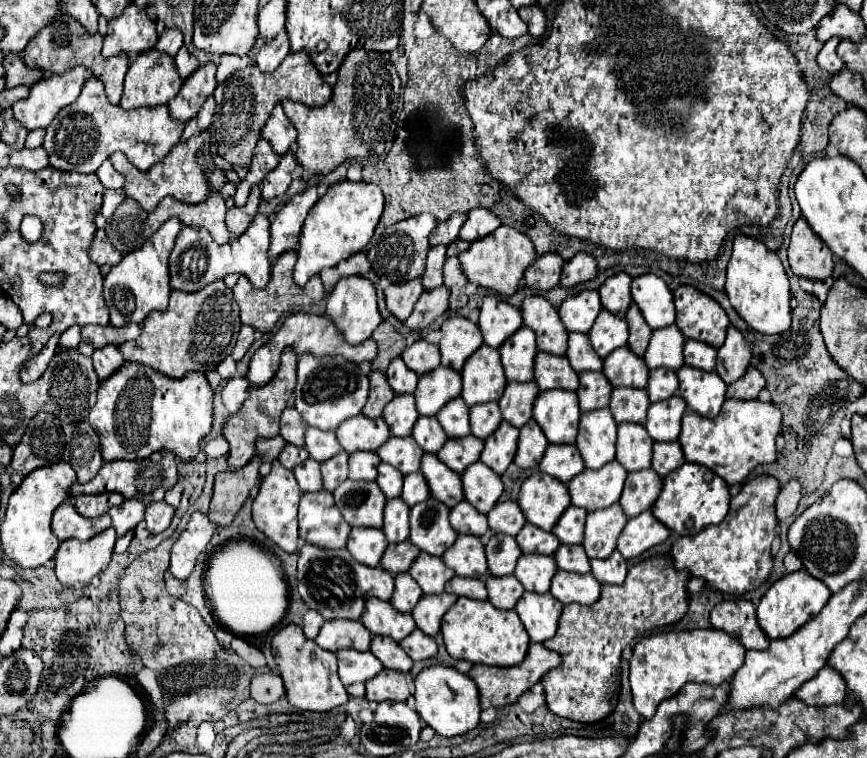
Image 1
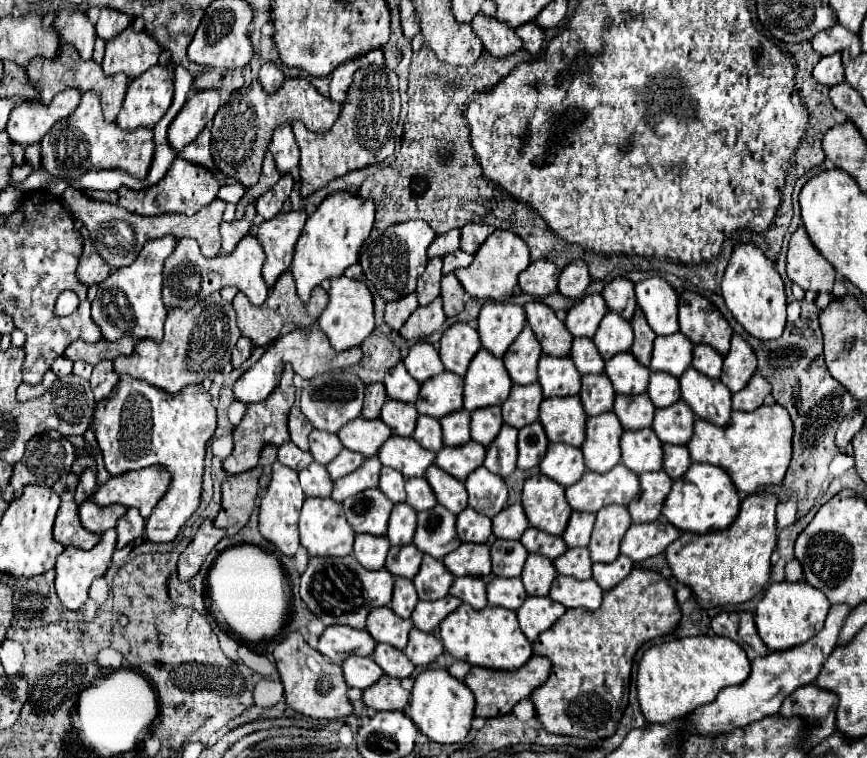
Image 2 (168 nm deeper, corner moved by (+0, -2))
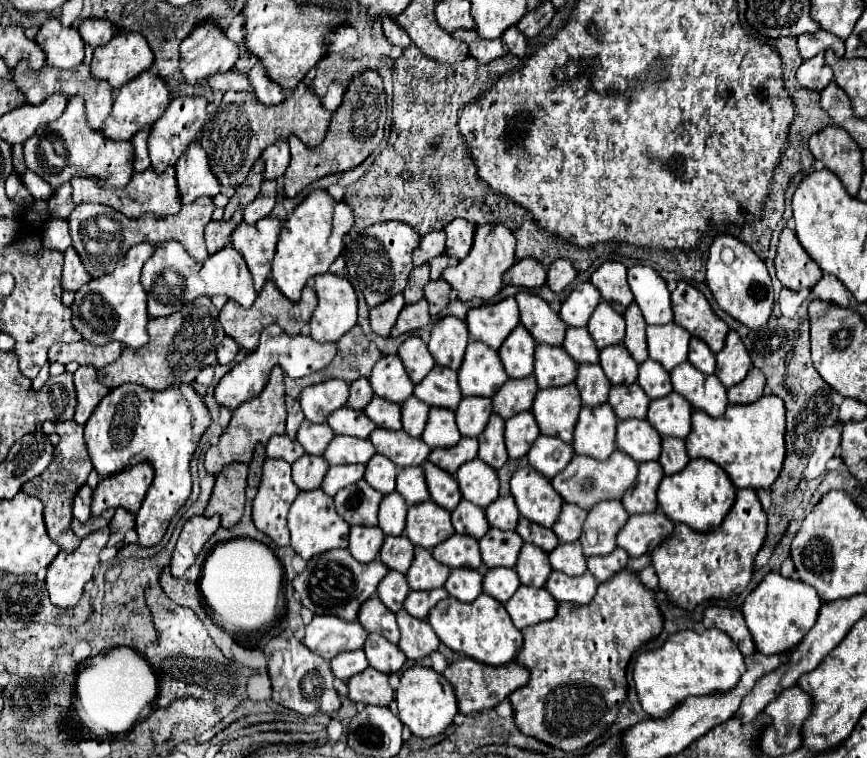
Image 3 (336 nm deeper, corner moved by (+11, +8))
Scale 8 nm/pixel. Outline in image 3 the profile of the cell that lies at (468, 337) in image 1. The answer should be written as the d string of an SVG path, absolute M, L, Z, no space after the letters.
M448 315L448 317L442 317L432 327L428 349L438 365L458 371L462 357L464 357L464 349L468 345L468 339L470 339L470 335L468 335L466 323L458 317Z

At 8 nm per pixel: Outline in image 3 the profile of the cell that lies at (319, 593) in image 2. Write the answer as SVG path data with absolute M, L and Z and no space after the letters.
M332 549L316 555L308 561L306 569L292 581L304 607L314 615L336 615L346 621L356 621L360 605L376 593L378 583L388 573L388 567L374 559L372 563L360 563L352 559L348 549Z

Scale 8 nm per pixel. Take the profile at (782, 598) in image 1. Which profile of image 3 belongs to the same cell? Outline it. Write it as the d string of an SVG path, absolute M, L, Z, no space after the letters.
M768 573L744 599L742 615L754 637L756 649L764 655L776 655L792 651L806 637L806 633L818 619L820 607L820 595L816 595L816 589L808 587L808 583L782 577L780 573Z

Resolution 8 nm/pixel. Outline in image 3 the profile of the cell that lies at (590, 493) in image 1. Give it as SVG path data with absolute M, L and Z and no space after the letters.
M614 451L606 461L596 461L590 457L574 455L568 467L552 479L552 485L566 503L574 503L584 509L590 509L594 503L602 499L622 499L624 491L632 487L636 475L638 475L638 463L622 451Z

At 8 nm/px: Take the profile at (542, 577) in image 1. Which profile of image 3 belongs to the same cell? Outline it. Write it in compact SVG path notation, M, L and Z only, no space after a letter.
M524 543L514 569L520 577L520 583L530 587L544 587L548 575L552 573L552 567L548 563L548 553L540 551L540 547L532 543Z

